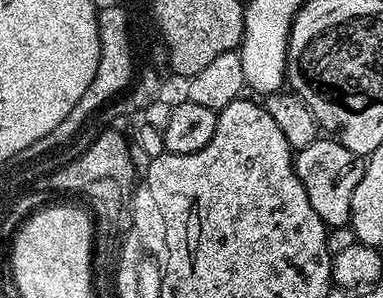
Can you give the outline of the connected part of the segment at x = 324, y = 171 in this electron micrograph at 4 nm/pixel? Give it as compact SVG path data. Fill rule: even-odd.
M317 139L310 147L295 150L294 160L298 179L302 179L302 187L306 187L306 199L310 199L310 207L318 211L325 226L347 226L352 220L352 196L358 179L364 174L365 158L342 147L335 139Z

